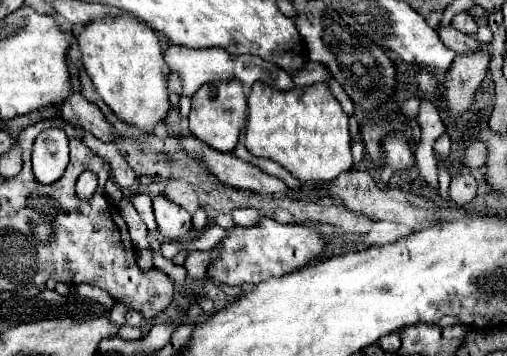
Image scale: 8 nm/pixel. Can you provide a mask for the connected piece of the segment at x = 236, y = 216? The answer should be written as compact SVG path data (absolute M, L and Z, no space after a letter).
M238 208L238 210L232 212L232 220L238 226L248 226L248 224L252 226L258 218L260 218L258 210L252 210L252 208Z

